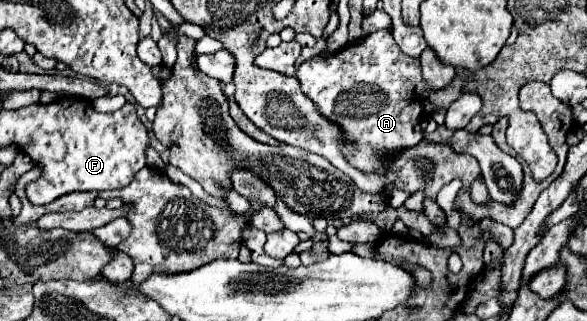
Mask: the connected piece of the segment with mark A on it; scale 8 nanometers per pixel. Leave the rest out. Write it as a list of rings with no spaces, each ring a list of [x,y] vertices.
[[[379,30],[359,42],[347,44],[329,58],[313,56],[305,60],[298,67],[296,77],[303,92],[319,106],[319,112],[343,128],[345,138],[351,142],[351,150],[345,152],[345,158],[363,172],[383,172],[393,152],[413,146],[423,138],[415,132],[419,116],[423,120],[439,108],[449,108],[463,94],[465,84],[473,80],[473,72],[467,72],[467,68],[457,68],[455,72],[451,88],[431,92],[431,98],[425,98],[415,86],[423,84],[419,58],[403,54],[391,30]]]

